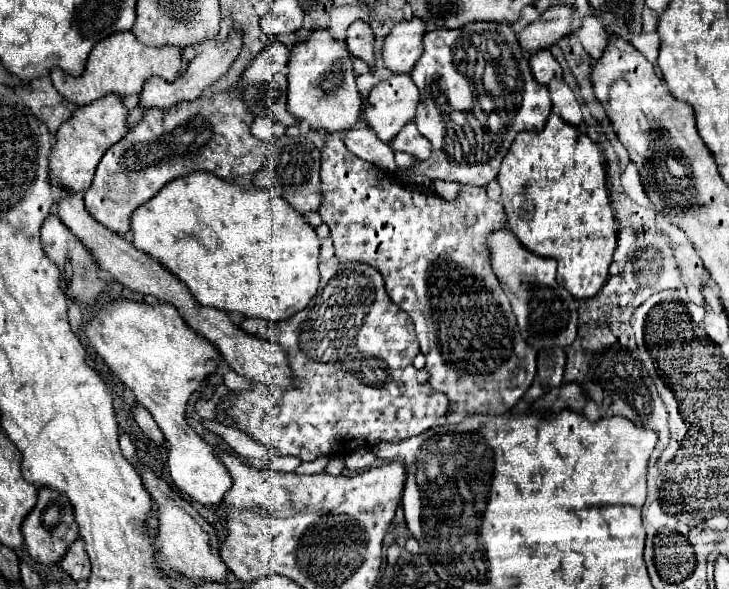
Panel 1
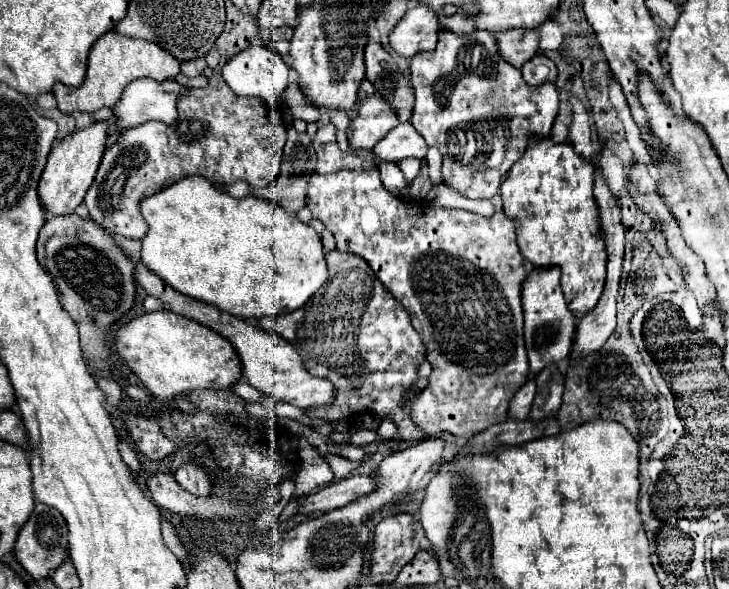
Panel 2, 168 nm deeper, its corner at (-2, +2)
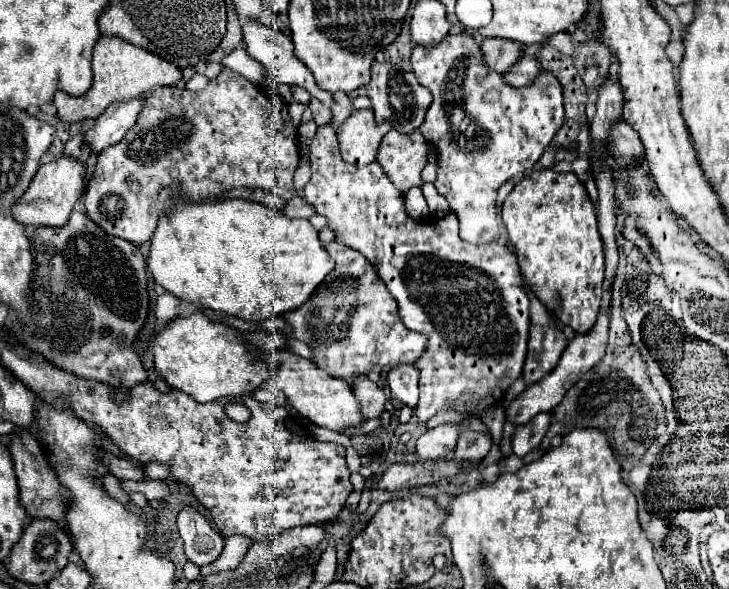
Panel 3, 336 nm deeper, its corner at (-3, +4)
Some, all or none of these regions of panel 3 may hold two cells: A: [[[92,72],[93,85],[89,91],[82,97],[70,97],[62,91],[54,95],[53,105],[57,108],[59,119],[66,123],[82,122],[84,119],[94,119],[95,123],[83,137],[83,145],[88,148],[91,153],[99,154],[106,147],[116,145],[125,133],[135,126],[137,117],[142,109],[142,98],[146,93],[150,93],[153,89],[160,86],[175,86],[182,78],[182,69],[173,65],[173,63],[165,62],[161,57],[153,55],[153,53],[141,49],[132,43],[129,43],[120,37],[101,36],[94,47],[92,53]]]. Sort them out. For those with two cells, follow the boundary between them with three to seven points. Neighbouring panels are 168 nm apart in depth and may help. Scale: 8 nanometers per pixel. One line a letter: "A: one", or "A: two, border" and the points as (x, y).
A: two, border (142, 97), (113, 102), (94, 119)

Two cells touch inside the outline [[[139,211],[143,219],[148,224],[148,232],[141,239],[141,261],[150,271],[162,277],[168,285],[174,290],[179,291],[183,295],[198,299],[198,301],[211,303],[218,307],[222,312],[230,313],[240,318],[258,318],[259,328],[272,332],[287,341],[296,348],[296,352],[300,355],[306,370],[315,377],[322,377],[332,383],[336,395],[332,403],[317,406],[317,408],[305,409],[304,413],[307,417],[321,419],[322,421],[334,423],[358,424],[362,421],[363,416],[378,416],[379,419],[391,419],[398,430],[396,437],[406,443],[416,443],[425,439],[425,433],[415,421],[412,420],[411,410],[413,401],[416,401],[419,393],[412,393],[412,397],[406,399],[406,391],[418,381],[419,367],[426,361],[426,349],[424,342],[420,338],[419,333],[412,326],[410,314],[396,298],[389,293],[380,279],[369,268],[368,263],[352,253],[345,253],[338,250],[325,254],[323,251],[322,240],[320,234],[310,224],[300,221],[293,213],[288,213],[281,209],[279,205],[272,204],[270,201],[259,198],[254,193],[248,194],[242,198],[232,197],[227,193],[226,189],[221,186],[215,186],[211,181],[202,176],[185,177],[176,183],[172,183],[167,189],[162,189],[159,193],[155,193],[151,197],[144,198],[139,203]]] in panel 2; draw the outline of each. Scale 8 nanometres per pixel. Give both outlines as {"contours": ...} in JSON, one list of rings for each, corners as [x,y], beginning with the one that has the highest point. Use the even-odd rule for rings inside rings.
{"contours":[[[[191,176],[172,183],[167,189],[162,189],[162,191],[155,193],[151,197],[144,198],[144,200],[139,203],[139,211],[148,224],[148,232],[146,232],[146,235],[141,239],[140,259],[142,263],[146,265],[150,271],[162,277],[174,290],[193,299],[198,299],[198,301],[206,302],[206,304],[211,303],[222,312],[230,313],[230,315],[235,315],[240,318],[261,318],[292,313],[307,303],[328,279],[329,272],[320,234],[318,234],[310,224],[300,221],[295,214],[288,213],[288,211],[281,209],[279,205],[259,198],[255,196],[254,193],[242,198],[232,197],[232,195],[227,193],[226,189],[221,188],[221,186],[215,186],[211,181],[206,179],[206,177]]],[[[335,250],[325,254],[325,261],[328,279],[300,309],[276,317],[258,318],[259,328],[289,341],[296,348],[306,370],[315,377],[327,379],[336,390],[332,403],[305,409],[304,413],[307,417],[321,419],[329,424],[358,424],[363,416],[378,416],[381,420],[392,420],[398,430],[396,437],[401,441],[411,444],[425,439],[425,433],[411,416],[413,401],[416,401],[419,393],[412,393],[412,397],[406,399],[406,391],[418,381],[419,367],[427,360],[424,342],[412,326],[410,314],[384,288],[372,268],[361,257]]]]}

